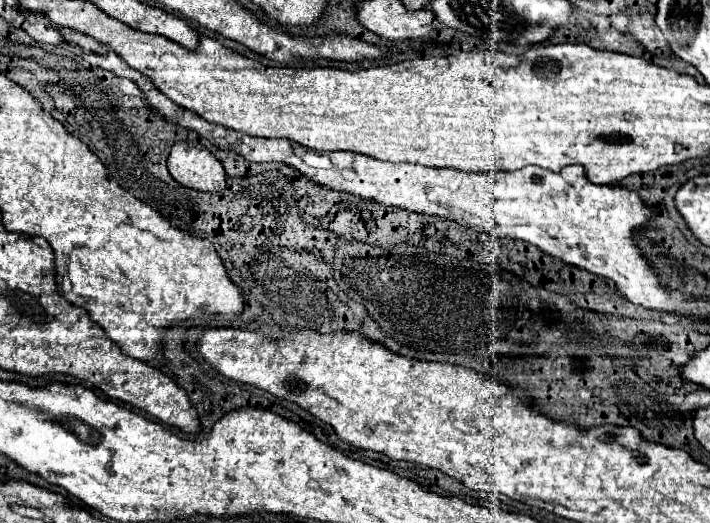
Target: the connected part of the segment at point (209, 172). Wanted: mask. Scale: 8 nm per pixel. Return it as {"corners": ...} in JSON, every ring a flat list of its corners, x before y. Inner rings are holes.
{"corners":[[176,142,168,156,168,170,178,184,192,190,220,192,226,188,222,162,200,144]]}

